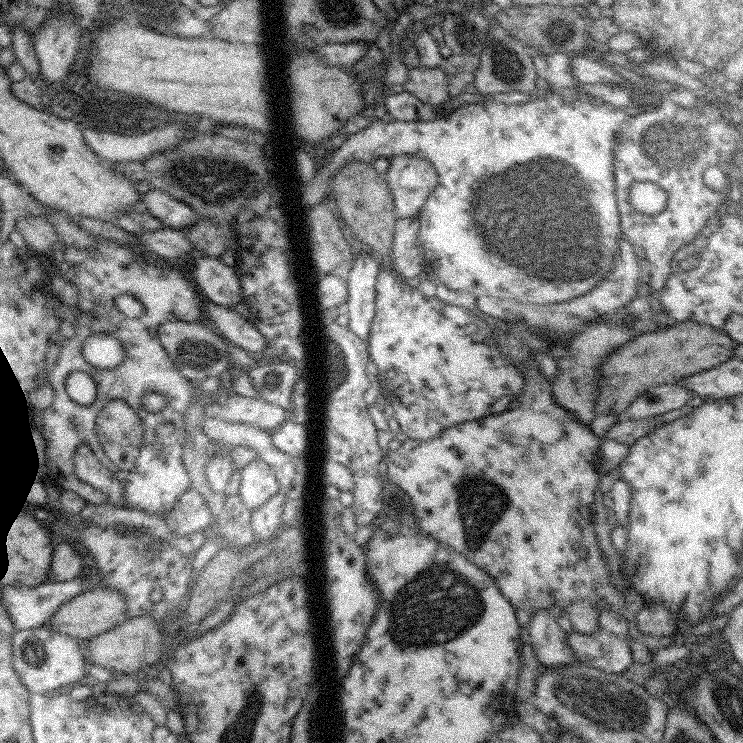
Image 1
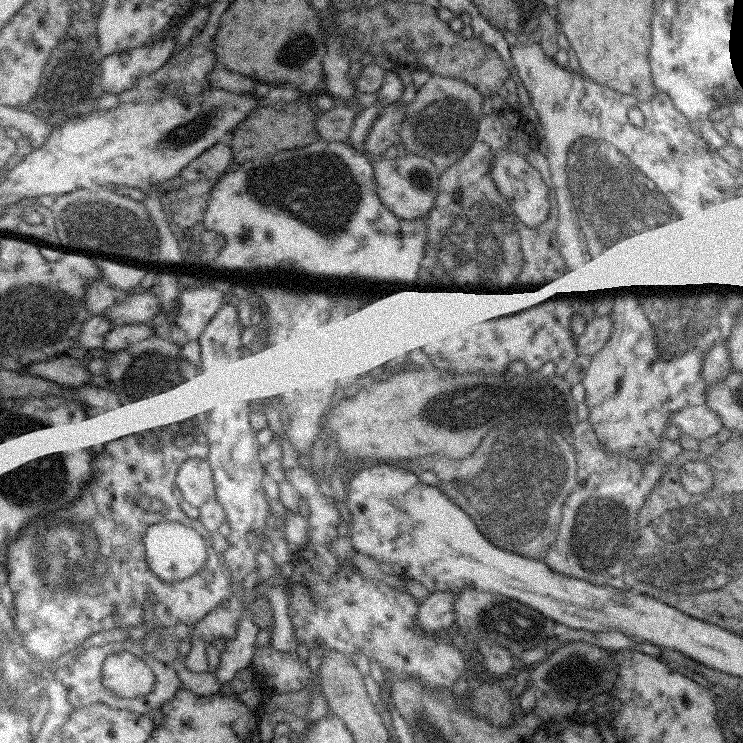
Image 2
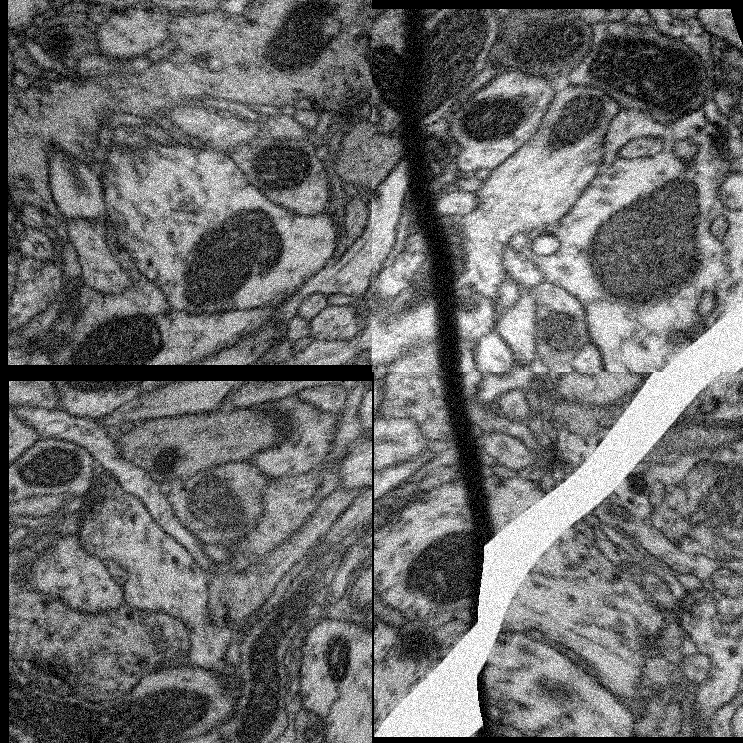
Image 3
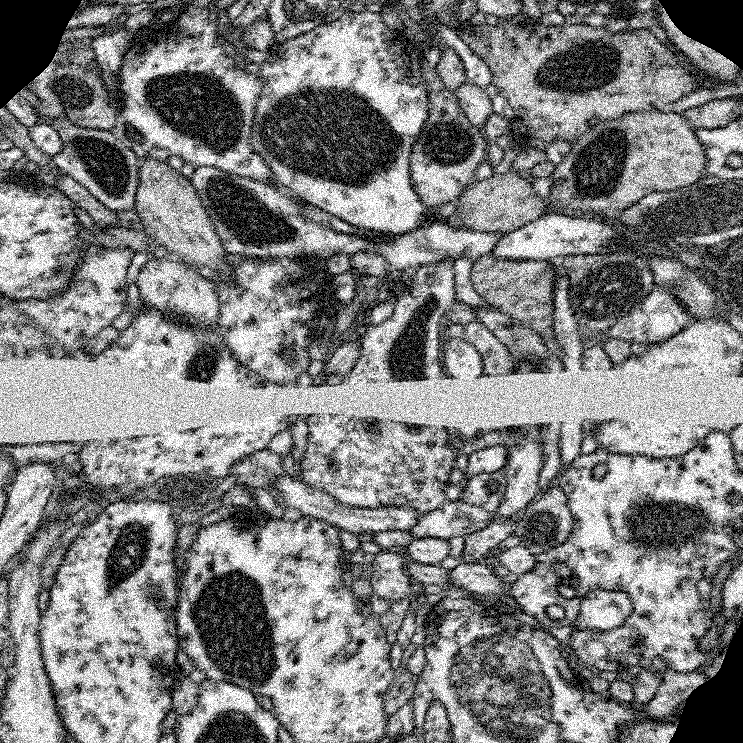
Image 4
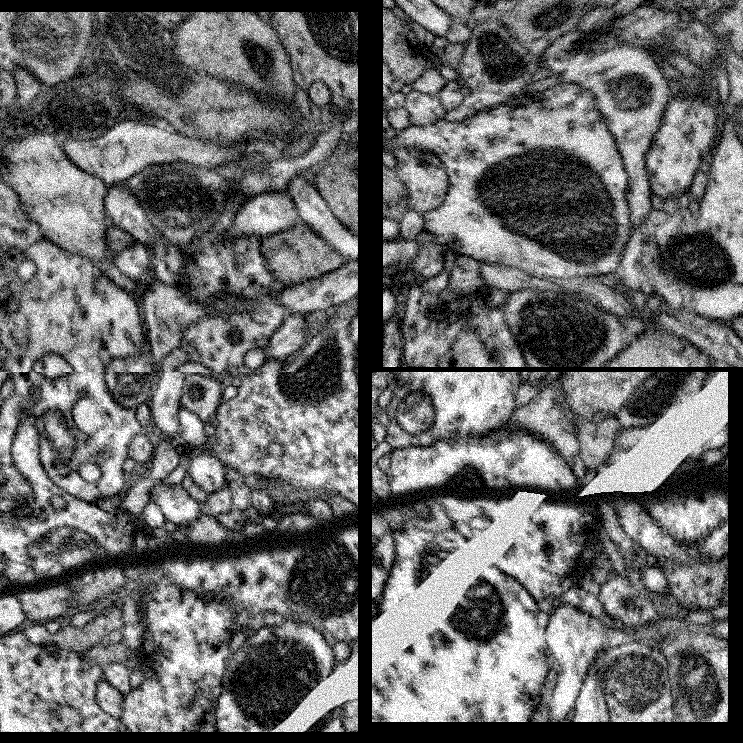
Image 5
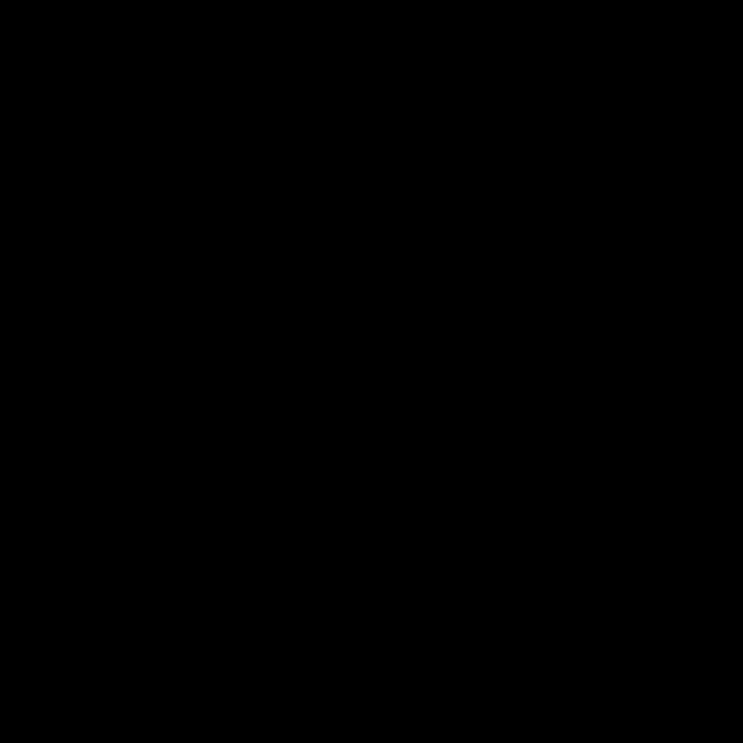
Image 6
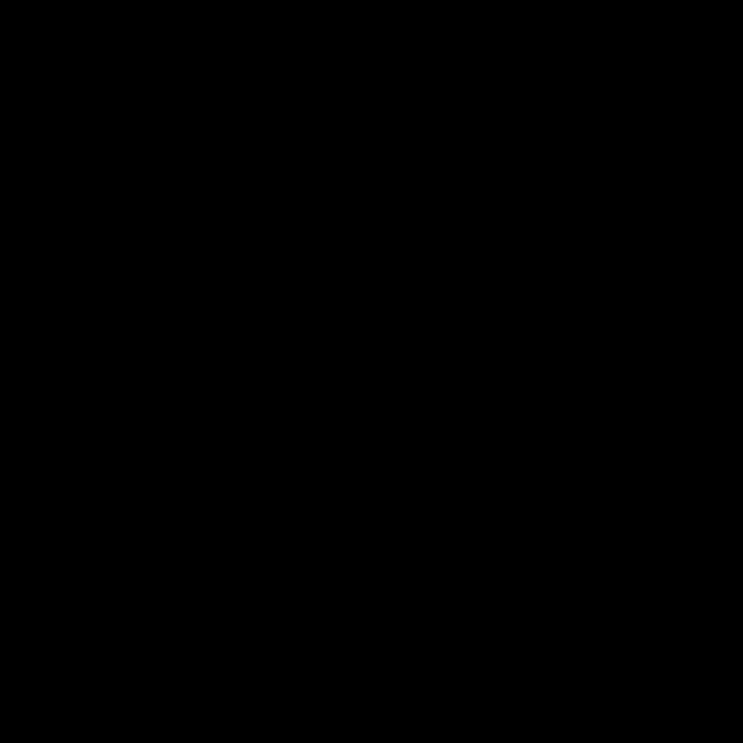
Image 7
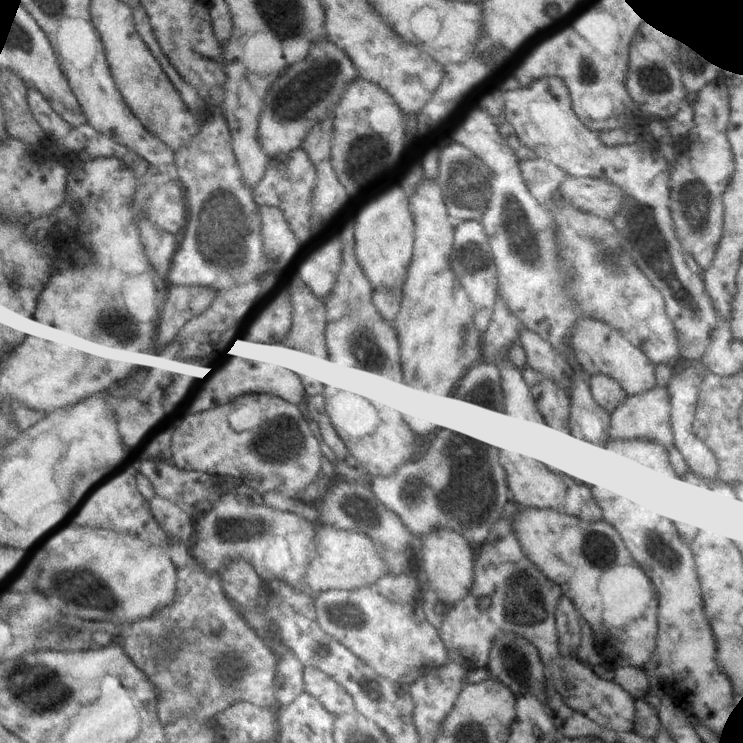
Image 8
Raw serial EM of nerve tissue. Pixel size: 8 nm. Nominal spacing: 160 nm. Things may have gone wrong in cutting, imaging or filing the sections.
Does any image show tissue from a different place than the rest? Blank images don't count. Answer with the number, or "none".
8

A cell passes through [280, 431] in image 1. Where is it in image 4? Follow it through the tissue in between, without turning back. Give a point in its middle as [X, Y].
[431, 552]

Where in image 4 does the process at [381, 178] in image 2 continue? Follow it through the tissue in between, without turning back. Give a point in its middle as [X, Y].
[450, 148]

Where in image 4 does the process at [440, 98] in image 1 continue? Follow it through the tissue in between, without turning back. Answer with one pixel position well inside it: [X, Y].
[476, 106]

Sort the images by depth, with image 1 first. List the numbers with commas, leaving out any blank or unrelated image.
1, 5, 4, 3, 2

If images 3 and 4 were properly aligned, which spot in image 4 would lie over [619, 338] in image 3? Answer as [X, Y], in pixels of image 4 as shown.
[574, 574]

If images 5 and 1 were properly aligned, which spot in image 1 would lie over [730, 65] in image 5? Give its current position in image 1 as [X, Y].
[710, 118]

